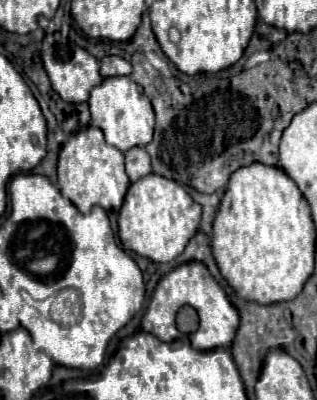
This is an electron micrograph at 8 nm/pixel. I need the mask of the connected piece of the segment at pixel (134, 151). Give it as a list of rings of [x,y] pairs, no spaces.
[[[135,146],[131,150],[125,152],[125,168],[127,168],[127,176],[131,182],[147,176],[151,172],[151,160],[149,154],[145,152],[145,148]]]

